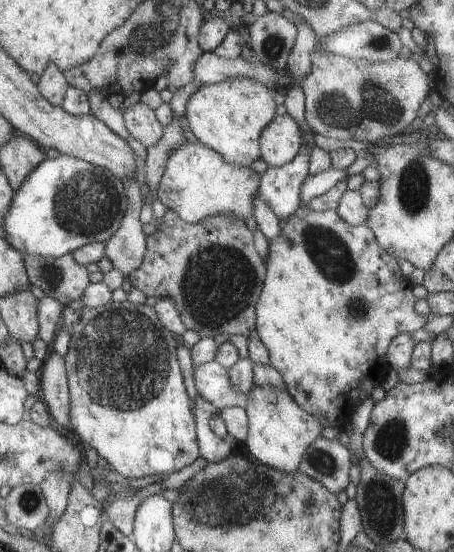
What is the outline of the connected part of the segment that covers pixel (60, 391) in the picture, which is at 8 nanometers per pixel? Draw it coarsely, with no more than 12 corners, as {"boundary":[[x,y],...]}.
{"boundary":[[65,359],[43,361],[39,385],[49,413],[72,429]]}

